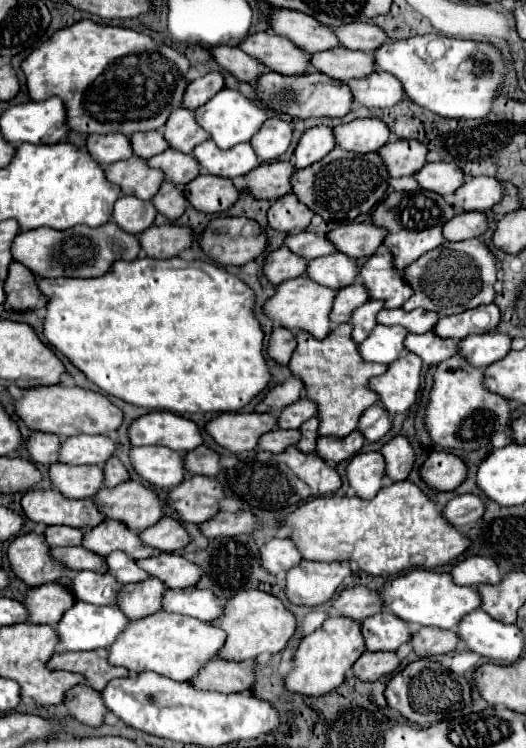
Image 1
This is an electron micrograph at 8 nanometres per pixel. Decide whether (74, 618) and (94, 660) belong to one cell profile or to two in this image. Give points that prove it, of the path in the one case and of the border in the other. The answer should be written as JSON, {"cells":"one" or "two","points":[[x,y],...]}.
{"cells":"two","points":[[58,652],[62,653],[63,651],[90,651],[98,648],[107,649]]}

